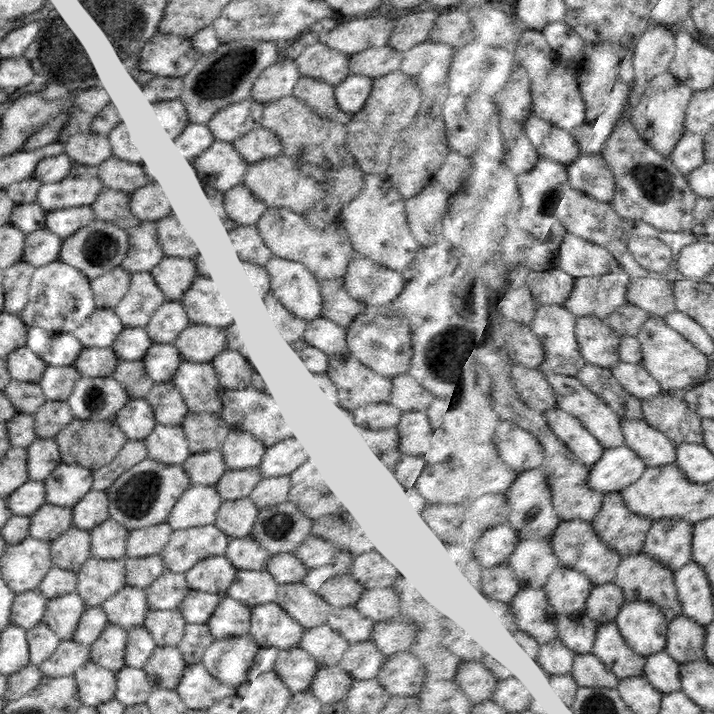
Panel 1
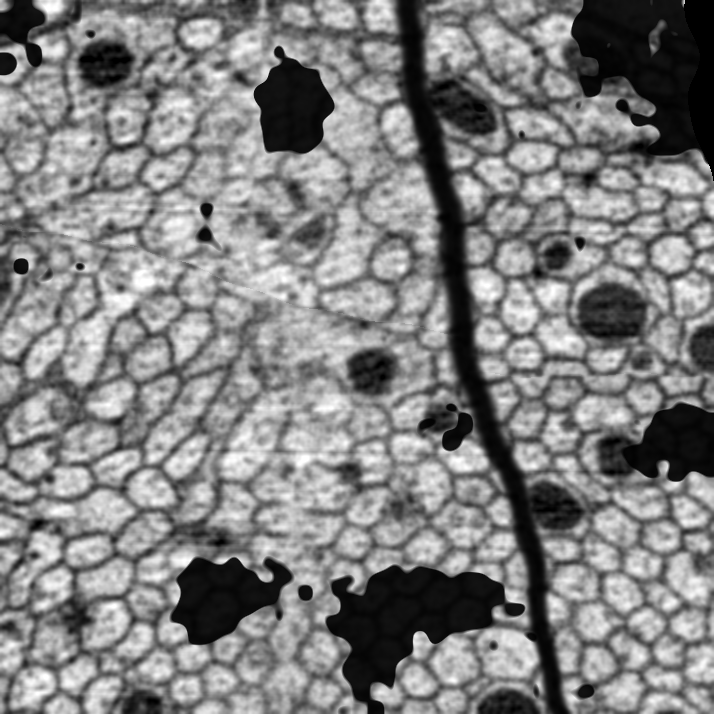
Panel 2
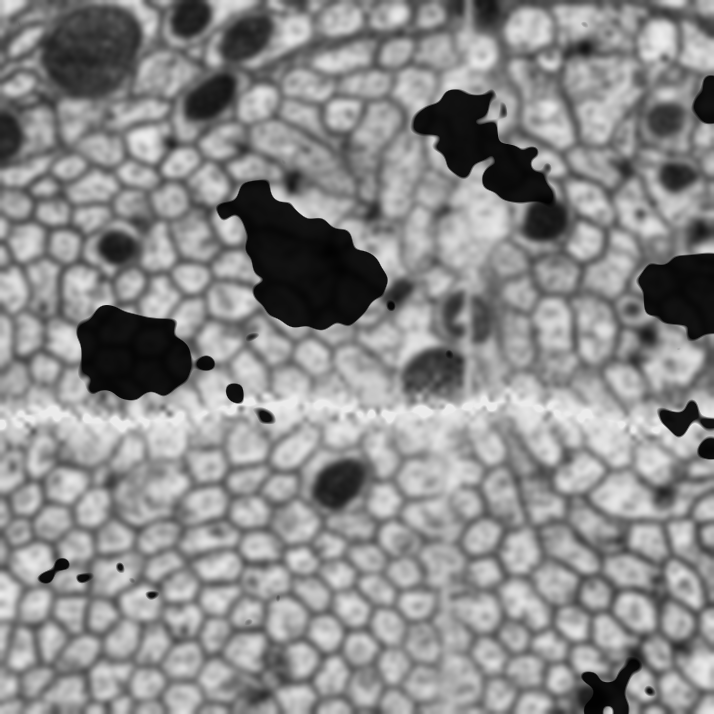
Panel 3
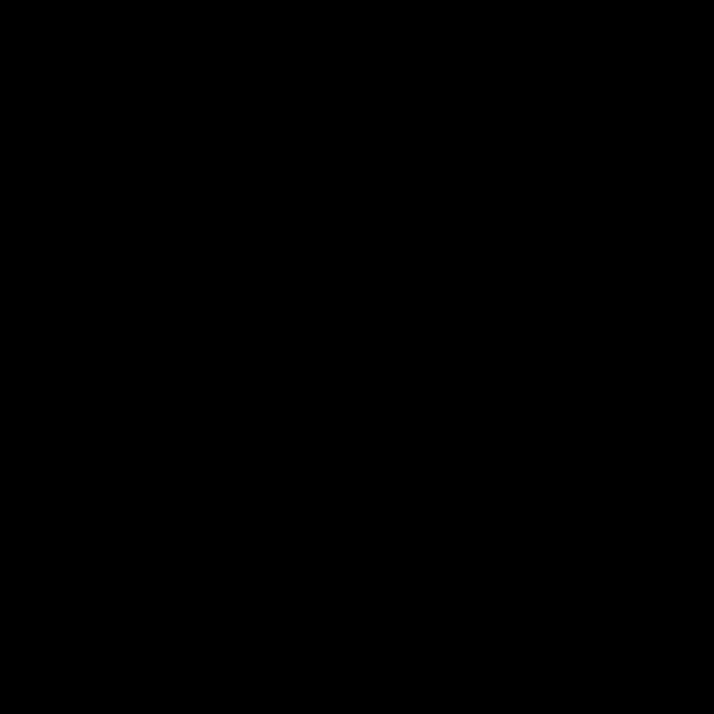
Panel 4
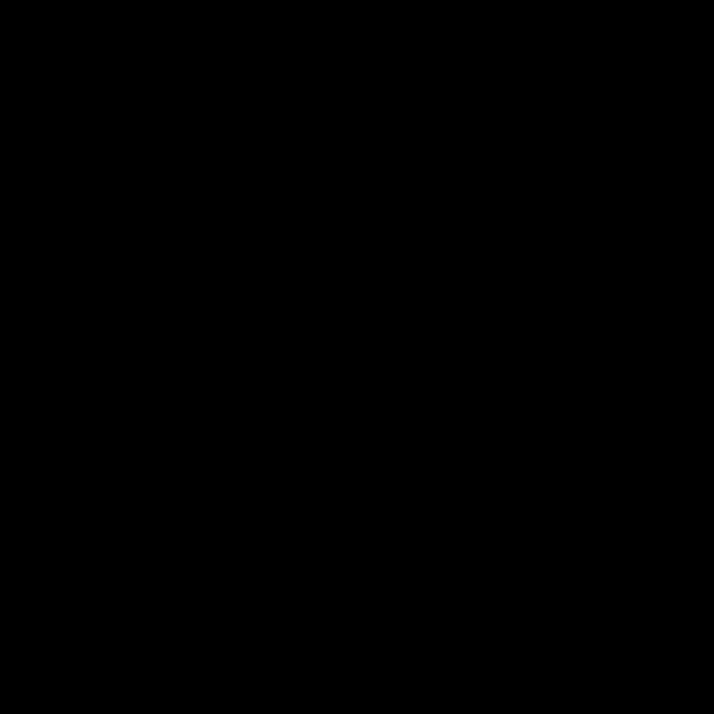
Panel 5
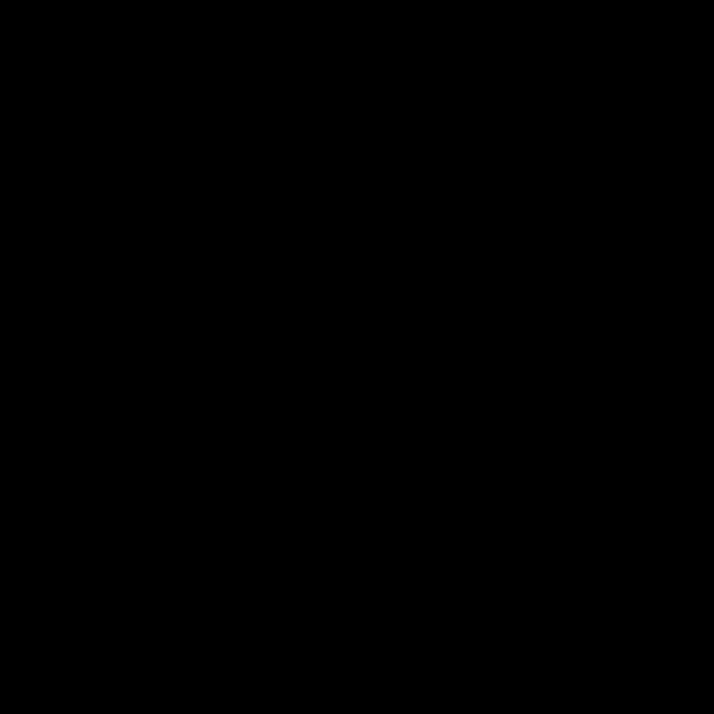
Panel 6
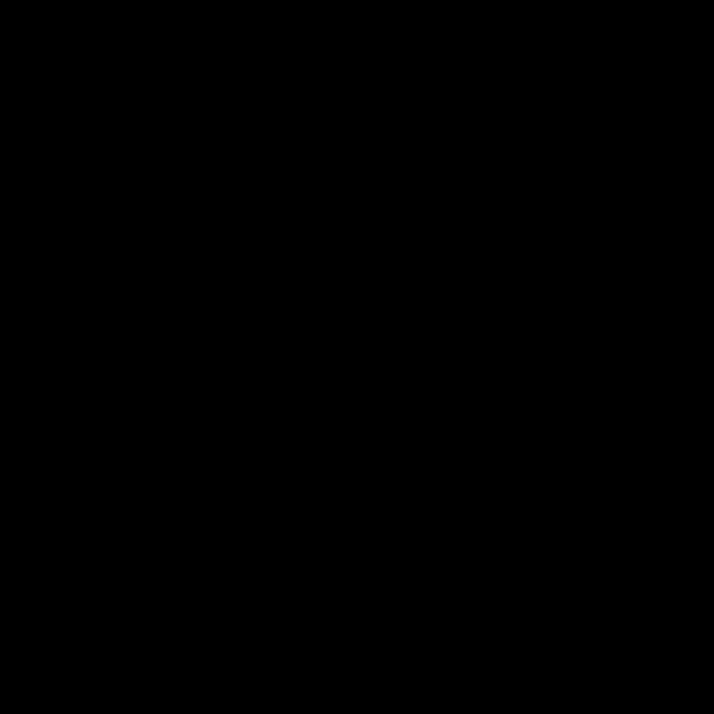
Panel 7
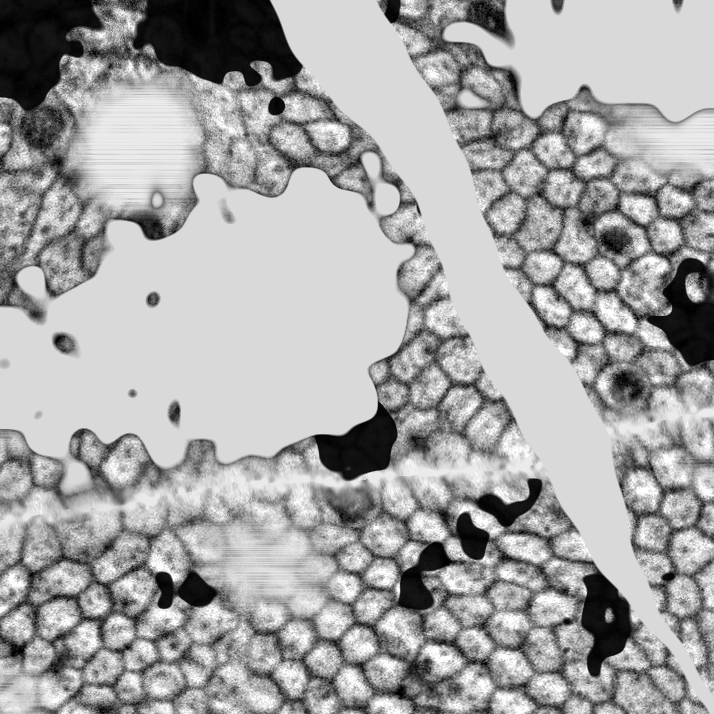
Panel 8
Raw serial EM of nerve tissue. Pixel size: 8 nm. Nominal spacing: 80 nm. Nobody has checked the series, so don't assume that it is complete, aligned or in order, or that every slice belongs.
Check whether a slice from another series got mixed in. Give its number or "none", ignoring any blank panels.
none

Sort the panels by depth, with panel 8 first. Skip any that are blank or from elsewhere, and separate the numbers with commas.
8, 3, 1, 2

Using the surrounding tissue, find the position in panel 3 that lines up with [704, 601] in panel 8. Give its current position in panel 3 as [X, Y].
[19, 608]

